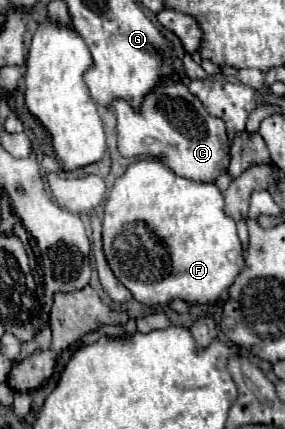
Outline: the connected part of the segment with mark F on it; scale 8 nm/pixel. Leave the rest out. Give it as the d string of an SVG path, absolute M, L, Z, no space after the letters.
M161 159L133 163L115 181L103 209L103 253L115 277L151 309L173 299L215 303L245 265L235 221L223 213L217 185L179 177Z

